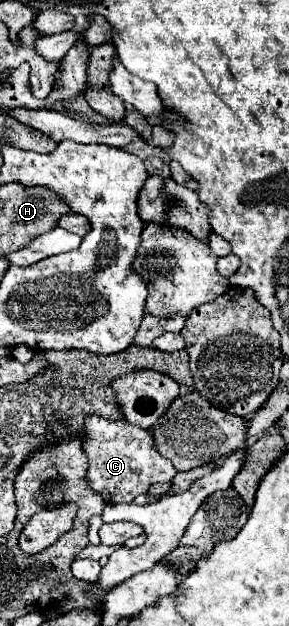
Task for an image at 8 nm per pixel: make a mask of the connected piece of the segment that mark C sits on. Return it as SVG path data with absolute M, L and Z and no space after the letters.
M85 415L85 441L83 451L87 455L87 485L103 497L105 503L133 503L141 493L147 493L151 485L165 483L175 477L171 461L159 455L151 433L121 421L111 421L101 415Z

